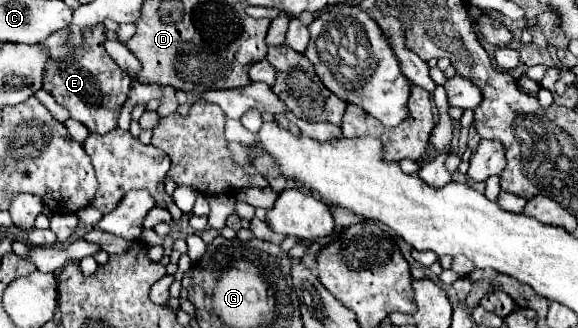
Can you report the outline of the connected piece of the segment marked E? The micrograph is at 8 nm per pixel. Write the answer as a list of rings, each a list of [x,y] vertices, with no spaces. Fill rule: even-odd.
[[[102,24],[84,28],[84,42],[78,48],[68,48],[68,32],[68,28],[58,30],[40,42],[40,46],[44,46],[50,56],[42,88],[50,92],[56,98],[56,102],[64,106],[70,112],[70,116],[82,122],[92,134],[108,134],[118,126],[116,120],[126,102],[132,80],[116,66],[116,62],[104,50],[106,28]]]

